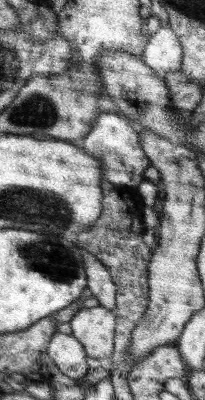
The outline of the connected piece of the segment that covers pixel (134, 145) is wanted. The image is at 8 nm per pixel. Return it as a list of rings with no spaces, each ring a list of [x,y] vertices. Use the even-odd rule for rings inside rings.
[[[108,112],[99,115],[95,128],[91,129],[84,139],[84,145],[82,150],[92,153],[92,156],[97,157],[101,165],[104,165],[108,182],[130,187],[140,187],[144,182],[143,173],[147,167],[151,166],[151,161],[141,145],[139,128],[125,116]]]

